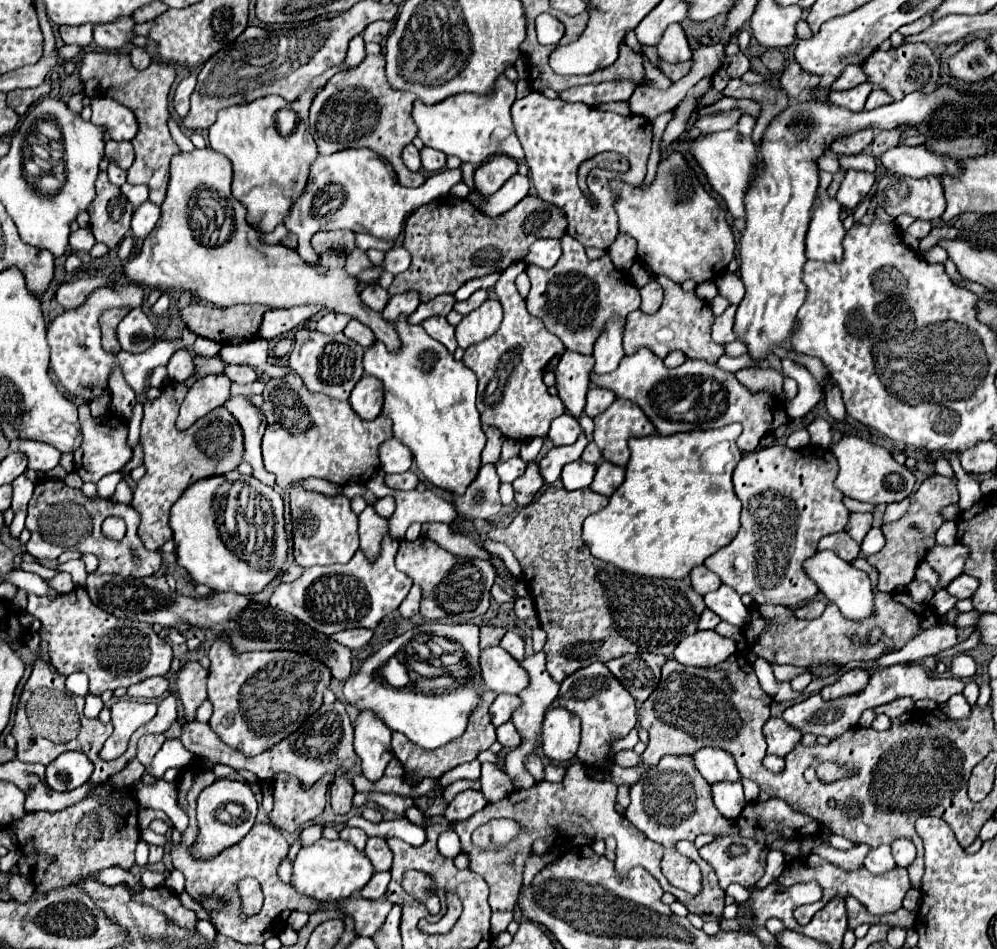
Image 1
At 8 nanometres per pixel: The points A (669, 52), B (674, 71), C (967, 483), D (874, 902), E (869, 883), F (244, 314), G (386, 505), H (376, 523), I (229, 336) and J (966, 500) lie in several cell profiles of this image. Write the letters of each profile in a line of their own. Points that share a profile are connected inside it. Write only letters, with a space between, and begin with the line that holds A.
A
B
C J
D E
F I
G
H

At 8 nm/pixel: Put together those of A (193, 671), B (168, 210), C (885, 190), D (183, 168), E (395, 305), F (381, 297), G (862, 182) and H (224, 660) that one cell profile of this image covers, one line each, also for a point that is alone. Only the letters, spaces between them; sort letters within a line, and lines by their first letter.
A
B D
C
E
F
G
H

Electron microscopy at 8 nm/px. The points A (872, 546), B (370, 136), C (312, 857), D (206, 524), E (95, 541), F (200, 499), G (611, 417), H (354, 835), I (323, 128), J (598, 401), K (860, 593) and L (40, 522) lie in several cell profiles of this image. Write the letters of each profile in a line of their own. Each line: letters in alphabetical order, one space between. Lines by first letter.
A
B I
C
D F
E L
G
H
J
K

